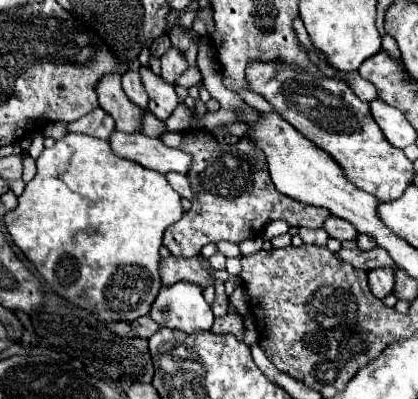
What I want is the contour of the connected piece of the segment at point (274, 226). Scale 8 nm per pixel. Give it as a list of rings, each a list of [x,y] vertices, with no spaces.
[[[269,221],[263,229],[263,239],[273,239],[277,235],[283,235],[289,231],[289,225],[287,221]]]

